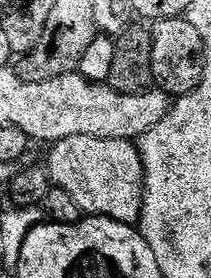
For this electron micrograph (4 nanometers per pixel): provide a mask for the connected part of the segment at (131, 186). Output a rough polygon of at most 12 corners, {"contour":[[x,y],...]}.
{"contour":[[131,140],[55,142],[48,174],[83,212],[133,224],[147,198]]}

